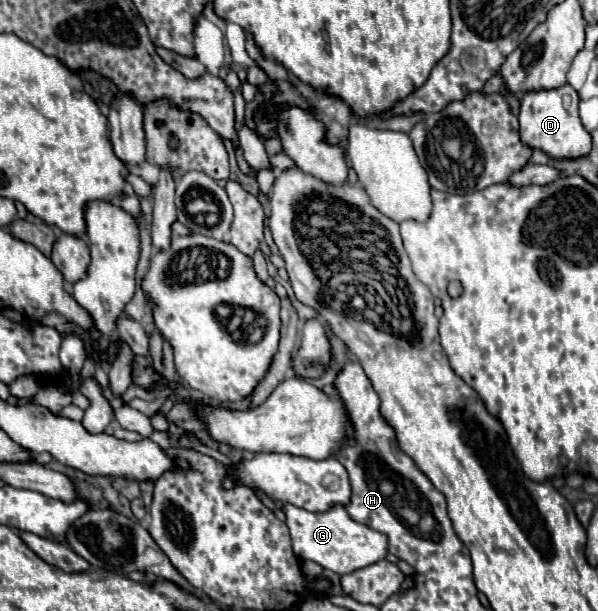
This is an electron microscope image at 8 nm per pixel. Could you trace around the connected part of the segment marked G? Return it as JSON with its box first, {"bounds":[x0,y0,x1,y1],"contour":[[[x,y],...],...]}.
{"bounds":[284,504,388,574],"contour":[[[286,504],[284,512],[286,512],[286,526],[292,536],[294,554],[300,560],[312,560],[312,562],[320,564],[322,568],[328,568],[336,574],[350,574],[358,568],[384,560],[388,554],[386,534],[376,532],[376,530],[368,528],[366,524],[354,522],[348,516],[346,508],[342,508],[342,506],[336,506],[324,514],[314,514],[304,508]]]}

